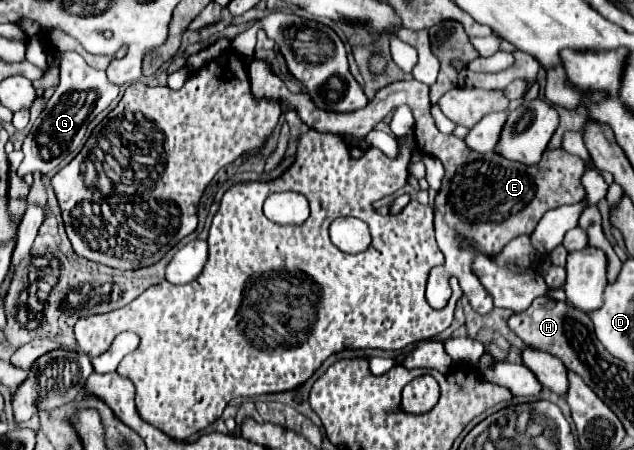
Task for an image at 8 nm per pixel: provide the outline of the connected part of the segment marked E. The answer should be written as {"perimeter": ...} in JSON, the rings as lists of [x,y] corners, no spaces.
{"perimeter":[[[251,58],[247,73],[250,78],[251,92],[257,100],[261,98],[271,98],[277,104],[285,104],[289,110],[295,110],[297,116],[303,120],[303,124],[307,124],[311,130],[315,132],[331,132],[331,134],[353,134],[355,140],[363,140],[363,136],[379,122],[379,118],[385,118],[391,110],[395,110],[397,104],[407,104],[413,112],[415,118],[415,140],[417,140],[417,148],[423,154],[431,154],[435,158],[439,158],[445,166],[445,176],[441,180],[441,188],[435,196],[435,234],[437,234],[437,244],[441,248],[441,252],[445,254],[445,268],[451,270],[453,276],[457,276],[463,294],[467,296],[471,308],[479,314],[487,314],[491,310],[491,294],[485,290],[485,286],[481,284],[481,280],[475,276],[471,264],[473,264],[473,250],[475,254],[483,254],[487,258],[495,258],[497,254],[503,252],[503,248],[517,236],[527,234],[531,236],[537,222],[541,220],[541,216],[557,206],[563,204],[575,204],[581,202],[585,198],[585,188],[581,184],[581,176],[587,170],[583,160],[579,156],[567,154],[565,150],[557,148],[557,150],[545,150],[539,166],[523,166],[519,162],[507,162],[505,158],[499,158],[495,152],[487,152],[487,154],[475,154],[473,150],[467,150],[467,146],[463,146],[463,140],[453,136],[453,134],[441,134],[431,118],[431,104],[429,104],[429,86],[417,82],[417,80],[409,80],[409,82],[393,82],[389,86],[385,86],[381,92],[377,92],[377,96],[361,110],[349,112],[349,114],[327,114],[323,110],[317,110],[317,106],[311,106],[311,100],[307,98],[307,94],[291,94],[283,82],[279,82],[279,76],[275,76],[269,70],[269,63],[265,60]]]}

